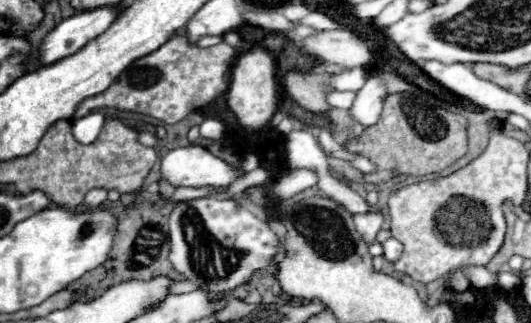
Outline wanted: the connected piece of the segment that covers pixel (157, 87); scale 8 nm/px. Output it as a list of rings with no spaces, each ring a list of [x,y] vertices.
[[[174,35],[154,53],[134,61],[120,75],[120,79],[114,85],[110,85],[106,91],[82,101],[82,105],[76,109],[74,119],[88,115],[92,109],[110,107],[110,109],[150,115],[164,123],[178,123],[188,113],[210,105],[226,91],[228,77],[224,79],[224,75],[228,73],[234,55],[236,55],[234,47],[230,47],[224,41],[214,47],[202,49],[190,45],[184,35]]]

